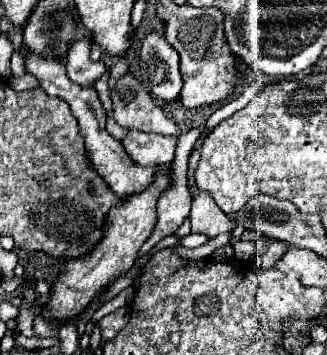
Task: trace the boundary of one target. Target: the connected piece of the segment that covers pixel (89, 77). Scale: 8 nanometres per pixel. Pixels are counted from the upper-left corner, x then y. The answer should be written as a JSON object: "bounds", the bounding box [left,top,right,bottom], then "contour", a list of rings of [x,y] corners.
{"bounds":[66,38,106,88],"contour":[[[82,38],[72,44],[68,56],[66,56],[66,70],[68,76],[80,84],[80,86],[90,86],[94,88],[96,80],[106,72],[106,66],[102,62],[92,62],[90,60],[90,38]]]}

